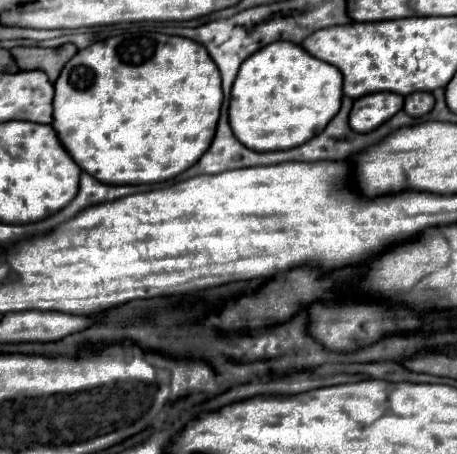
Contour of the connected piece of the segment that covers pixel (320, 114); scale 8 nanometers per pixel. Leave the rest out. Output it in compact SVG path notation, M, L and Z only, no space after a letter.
M272 42L252 54L238 70L232 86L228 118L236 138L256 152L302 146L338 114L342 102L342 74L336 66L310 58L300 44Z

